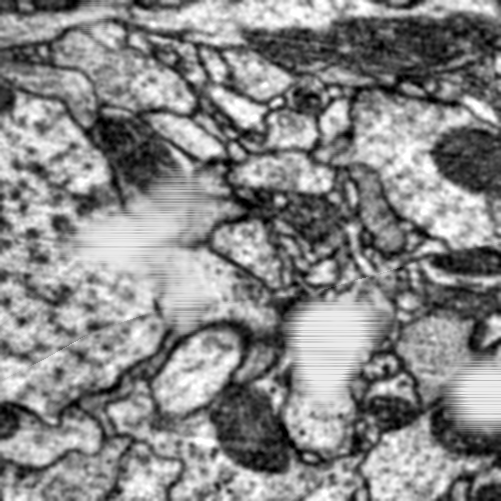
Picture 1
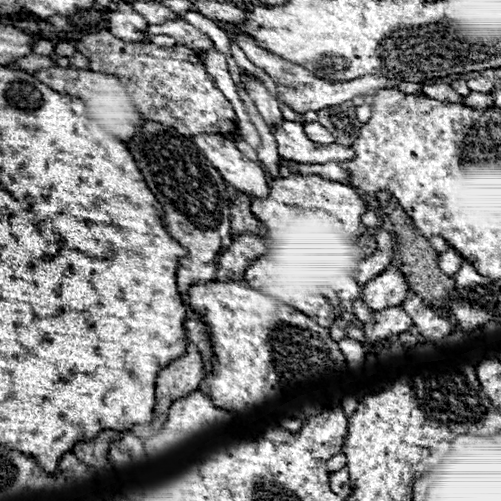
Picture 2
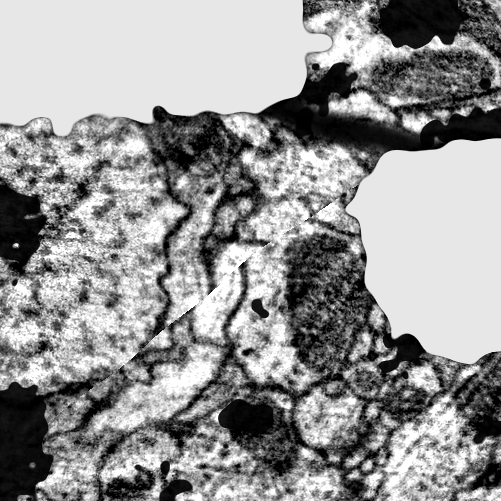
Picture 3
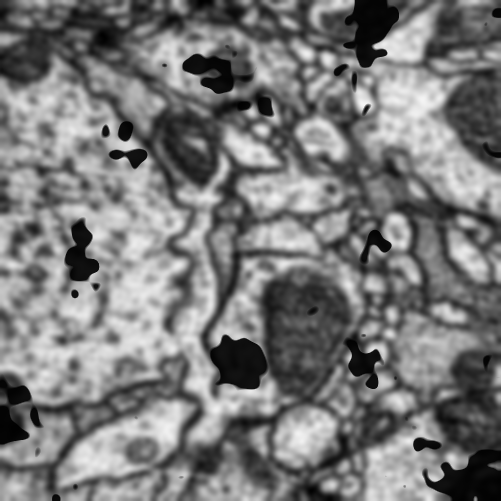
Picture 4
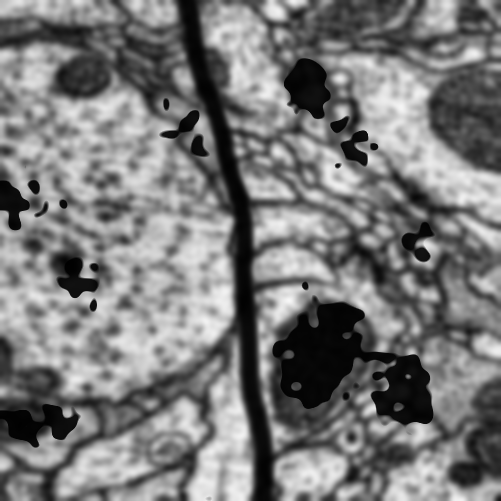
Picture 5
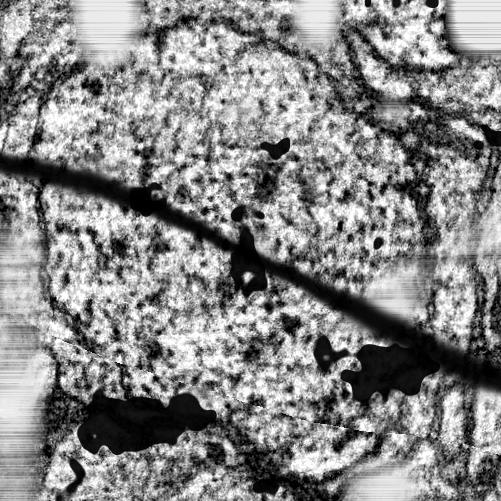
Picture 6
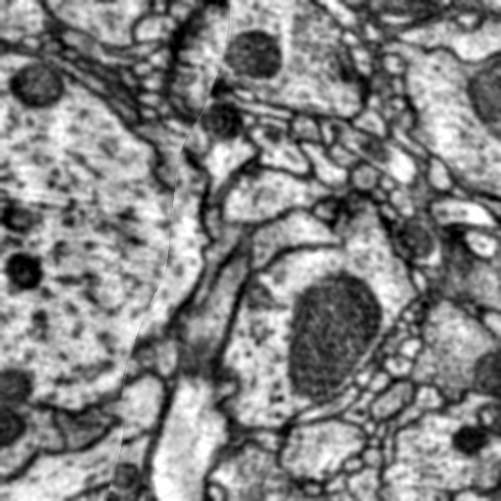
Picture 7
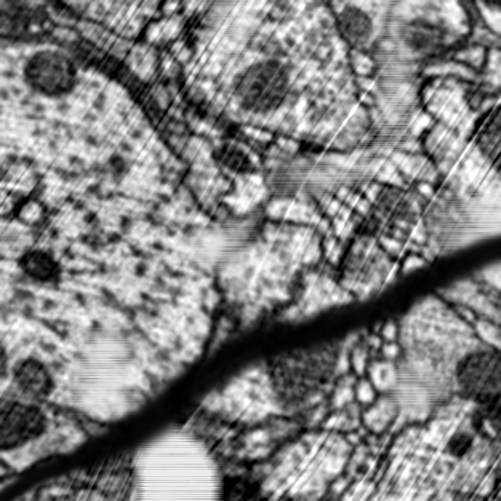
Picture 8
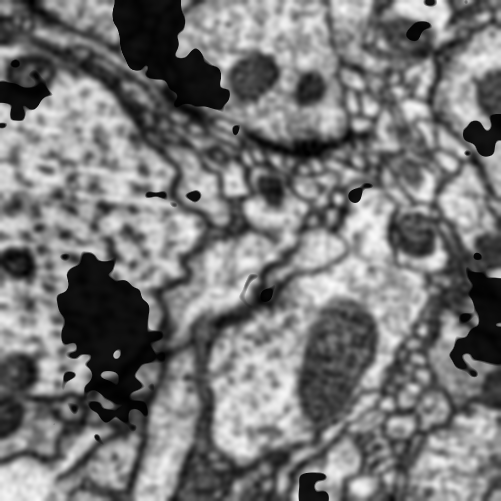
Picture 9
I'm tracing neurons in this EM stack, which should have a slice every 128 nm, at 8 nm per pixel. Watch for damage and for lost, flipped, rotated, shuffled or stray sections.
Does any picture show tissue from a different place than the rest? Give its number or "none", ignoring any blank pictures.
6

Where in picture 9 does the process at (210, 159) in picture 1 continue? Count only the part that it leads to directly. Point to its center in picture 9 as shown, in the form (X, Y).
(275, 209)

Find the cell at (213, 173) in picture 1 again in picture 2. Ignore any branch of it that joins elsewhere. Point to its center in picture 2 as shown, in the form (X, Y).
(243, 220)

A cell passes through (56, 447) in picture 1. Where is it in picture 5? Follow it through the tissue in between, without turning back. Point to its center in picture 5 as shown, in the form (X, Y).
(43, 435)

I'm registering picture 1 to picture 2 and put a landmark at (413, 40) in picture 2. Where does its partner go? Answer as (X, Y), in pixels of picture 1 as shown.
(392, 37)

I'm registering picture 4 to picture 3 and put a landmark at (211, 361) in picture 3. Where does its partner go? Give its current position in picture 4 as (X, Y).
(202, 397)

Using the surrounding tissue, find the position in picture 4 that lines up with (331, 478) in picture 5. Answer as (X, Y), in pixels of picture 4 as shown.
(325, 451)

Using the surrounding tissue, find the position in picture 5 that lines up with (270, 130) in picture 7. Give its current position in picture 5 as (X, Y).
(257, 168)

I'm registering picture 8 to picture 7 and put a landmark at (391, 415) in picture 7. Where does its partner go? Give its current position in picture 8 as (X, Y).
(376, 419)

